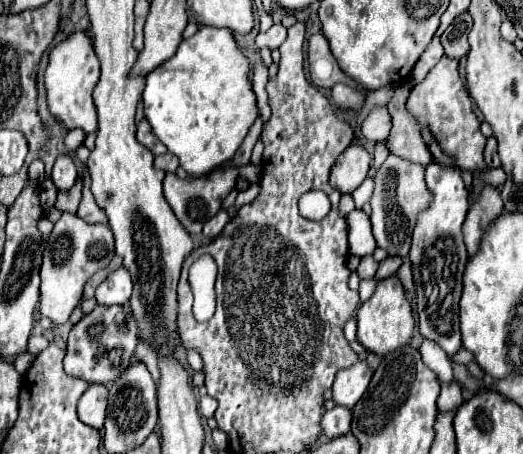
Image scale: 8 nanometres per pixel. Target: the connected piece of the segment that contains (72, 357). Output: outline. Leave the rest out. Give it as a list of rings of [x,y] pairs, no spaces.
[[[96,306],[70,330],[64,370],[68,376],[84,378],[90,384],[112,384],[130,366],[136,342],[138,342],[138,328],[128,308]]]

